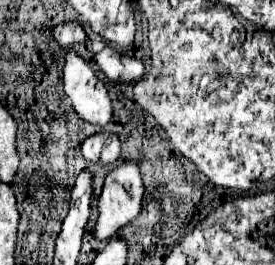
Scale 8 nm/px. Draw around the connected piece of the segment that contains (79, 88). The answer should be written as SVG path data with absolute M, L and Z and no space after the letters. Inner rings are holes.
M76 50L66 54L62 80L64 92L72 100L80 118L98 126L106 126L112 120L112 106L106 84L98 78L92 64L86 62Z

